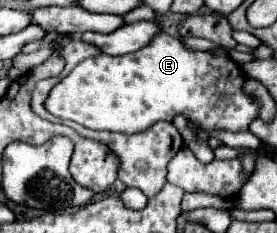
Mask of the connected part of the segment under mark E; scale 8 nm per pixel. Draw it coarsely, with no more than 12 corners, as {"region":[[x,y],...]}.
{"region":[[158,34],[88,58],[44,106],[138,134],[184,116],[246,132],[258,102],[226,54]]}

